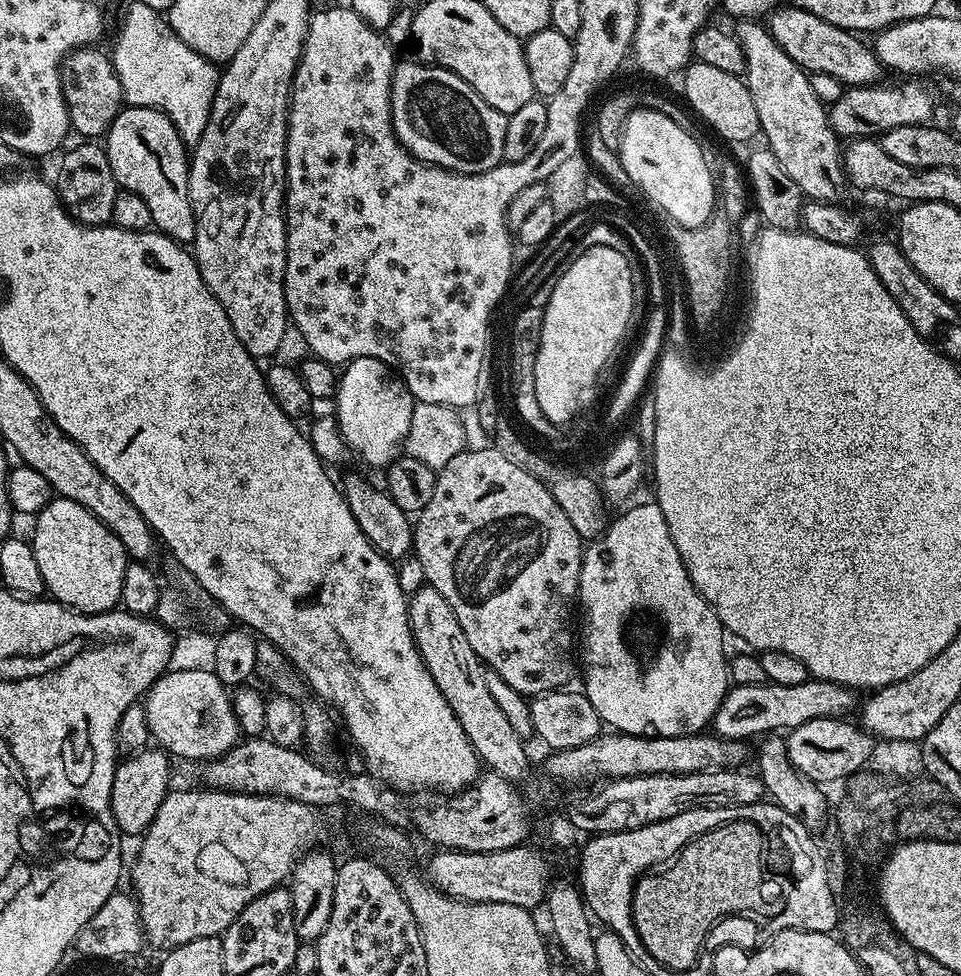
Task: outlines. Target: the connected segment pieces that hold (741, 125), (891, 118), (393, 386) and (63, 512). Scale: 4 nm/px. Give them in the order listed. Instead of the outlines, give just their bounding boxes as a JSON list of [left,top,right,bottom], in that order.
[[683,62,760,140],[828,78,936,138],[335,358,414,469],[30,498,130,614]]

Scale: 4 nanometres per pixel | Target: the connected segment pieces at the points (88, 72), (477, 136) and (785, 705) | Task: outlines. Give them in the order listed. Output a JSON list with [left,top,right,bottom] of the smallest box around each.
[[60,46,124,140],[390,58,508,172],[710,678,858,742]]

